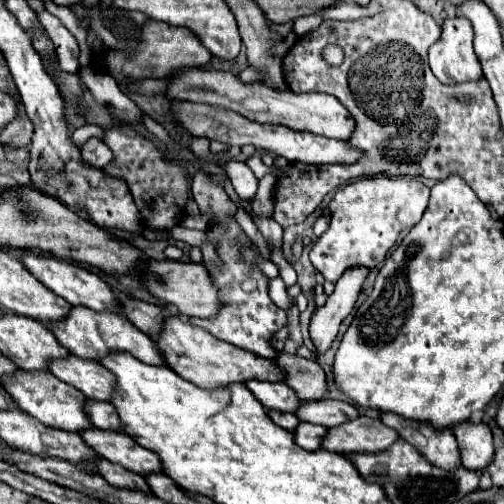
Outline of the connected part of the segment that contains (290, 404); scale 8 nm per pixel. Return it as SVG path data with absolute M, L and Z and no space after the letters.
M247 383L253 395L267 407L267 409L277 409L285 413L295 413L303 401L295 395L287 383Z

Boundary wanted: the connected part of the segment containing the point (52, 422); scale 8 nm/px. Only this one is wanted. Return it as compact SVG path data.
M19 371L19 375L15 375L15 379L3 379L1 385L13 395L13 399L19 403L19 407L25 413L33 415L37 421L45 423L47 427L61 429L61 431L77 431L77 433L93 427L89 415L85 413L89 399L81 391L75 391L75 387L55 379L51 373Z

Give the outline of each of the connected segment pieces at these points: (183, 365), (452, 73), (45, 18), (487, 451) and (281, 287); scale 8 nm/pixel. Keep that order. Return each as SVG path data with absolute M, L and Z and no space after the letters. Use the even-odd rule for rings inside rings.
M179 315L167 317L161 337L155 339L157 347L165 353L167 365L181 375L183 379L203 387L203 389L217 389L227 387L233 383L247 383L247 381L285 381L287 373L277 365L277 359L265 359L259 355L251 355L251 351L243 351L235 345L223 343L211 337L207 331L193 327L179 319Z
M455 17L443 23L441 39L429 51L429 67L445 85L483 79L481 63L473 51L473 27L469 19Z
M41 11L37 15L39 15L39 21L43 23L43 27L47 29L51 41L55 43L55 51L57 51L61 69L67 73L79 71L79 43L77 43L77 39L49 11Z
M463 421L459 425L453 425L451 431L459 443L463 467L473 471L487 469L487 463L491 463L491 457L495 455L495 445L489 425Z
M279 277L269 279L269 297L271 297L281 309L291 307L291 303L293 303L293 299L287 295L287 287L285 287L285 283L283 283Z

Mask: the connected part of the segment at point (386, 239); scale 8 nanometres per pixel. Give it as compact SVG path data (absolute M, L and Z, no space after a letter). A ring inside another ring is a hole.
M367 177L345 185L327 205L331 211L331 227L317 239L309 253L313 267L331 283L335 283L349 267L377 267L397 243L397 237L419 223L427 201L429 187L421 181Z

